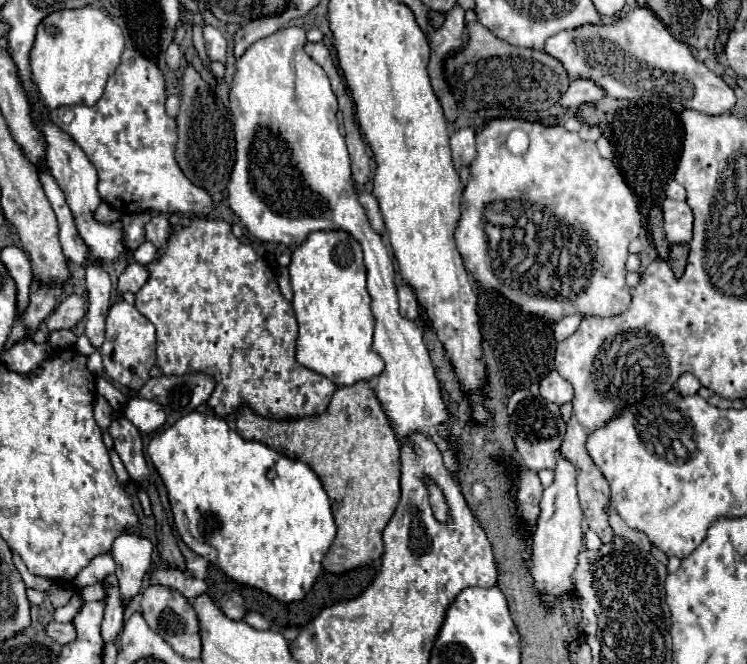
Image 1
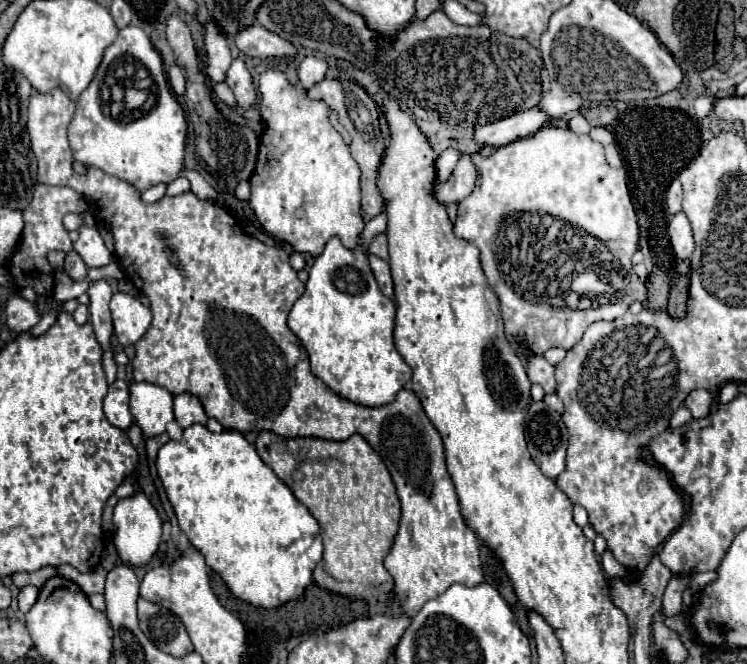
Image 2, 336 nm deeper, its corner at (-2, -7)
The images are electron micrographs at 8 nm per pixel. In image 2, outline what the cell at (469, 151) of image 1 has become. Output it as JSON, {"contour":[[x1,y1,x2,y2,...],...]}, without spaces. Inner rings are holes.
{"contour":[[467,154,467,156,463,156,463,160,459,160,459,164,457,164,455,172,451,174,451,178,447,180,447,184,441,184,437,188,437,192,435,192,437,202,443,206,461,202,463,198,467,198,473,192,475,180,477,180,477,170]]}

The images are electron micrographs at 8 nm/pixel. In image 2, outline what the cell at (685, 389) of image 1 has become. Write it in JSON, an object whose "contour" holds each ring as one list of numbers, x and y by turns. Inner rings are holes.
{"contour":[[681,406,681,408,673,414,669,428,681,428,681,426,685,426,689,420,691,420,691,412,687,412,687,408]]}

